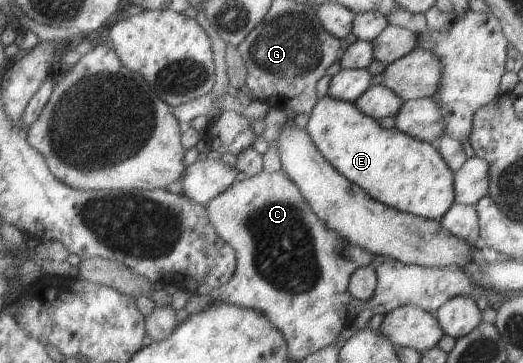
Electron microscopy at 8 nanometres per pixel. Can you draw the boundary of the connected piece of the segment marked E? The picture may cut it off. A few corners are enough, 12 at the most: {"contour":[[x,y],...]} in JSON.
{"contour":[[328,93],[305,127],[389,207],[440,221],[454,172],[431,142]]}

